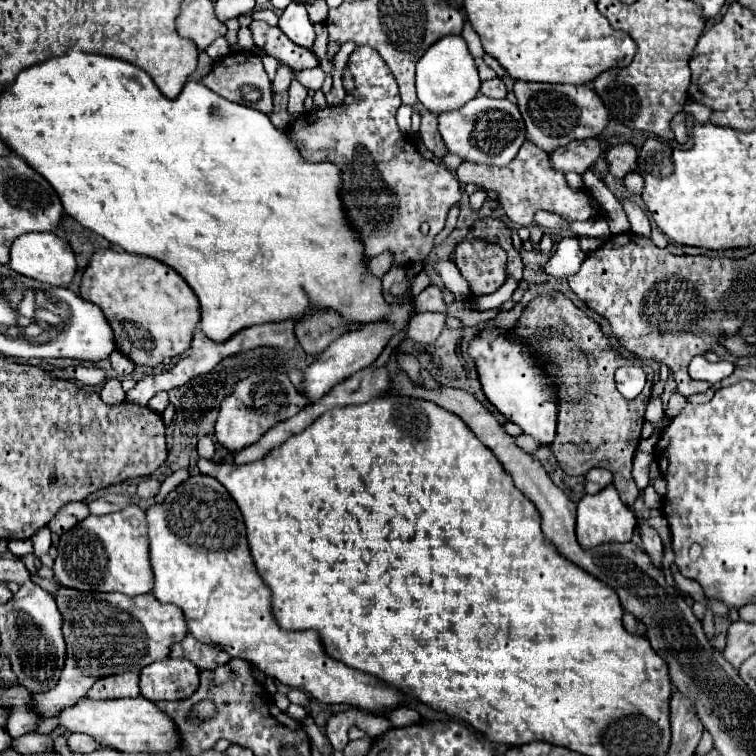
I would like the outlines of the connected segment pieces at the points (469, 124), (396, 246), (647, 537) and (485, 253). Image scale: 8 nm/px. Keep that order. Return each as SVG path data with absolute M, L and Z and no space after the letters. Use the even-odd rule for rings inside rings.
M477 94L469 104L459 110L439 114L439 134L447 146L447 152L457 154L465 162L487 164L487 166L507 166L525 142L525 122L519 108L509 100L495 100Z
M369 46L357 48L349 56L349 66L355 80L353 96L359 100L351 102L349 106L327 106L321 110L313 110L309 112L309 118L299 116L289 130L289 140L295 140L301 156L309 162L345 162L347 170L345 166L341 170L339 196L349 226L361 236L361 242L365 246L363 256L367 260L383 252L391 252L393 266L409 266L415 262L423 262L433 248L433 238L445 228L449 208L461 200L461 186L441 162L421 158L415 146L399 134L395 122L395 112L401 106L399 90L391 70L381 60L381 56ZM423 224L427 224L427 232L421 230Z
M639 522L639 528L641 528L643 550L645 550L647 556L653 560L653 564L657 564L657 568L663 568L663 544L661 544L657 532L651 530L645 522Z
M461 240L455 246L455 264L471 284L473 294L491 294L505 282L505 252L485 240Z

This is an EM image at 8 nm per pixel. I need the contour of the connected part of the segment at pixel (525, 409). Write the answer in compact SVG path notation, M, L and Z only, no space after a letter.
M487 328L471 340L469 354L473 356L479 372L479 380L487 400L511 422L515 422L523 434L529 434L541 446L555 438L557 424L557 394L549 378L539 368L537 356L523 344L511 340L509 334L503 334L495 328Z

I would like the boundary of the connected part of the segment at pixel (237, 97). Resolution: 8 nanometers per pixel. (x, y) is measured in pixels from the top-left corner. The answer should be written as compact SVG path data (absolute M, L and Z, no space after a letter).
M245 54L245 58L233 58L233 60L221 60L215 64L215 68L203 78L203 84L207 88L211 88L213 92L217 92L219 96L231 100L231 102L237 102L237 104L243 104L247 108L253 108L253 110L259 110L259 112L265 112L269 114L271 108L273 108L273 92L271 92L271 80L261 64L261 58L259 56L253 56L253 54Z

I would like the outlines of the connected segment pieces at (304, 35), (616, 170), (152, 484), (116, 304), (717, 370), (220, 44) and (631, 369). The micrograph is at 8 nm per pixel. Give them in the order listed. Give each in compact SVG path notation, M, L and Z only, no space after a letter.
M291 2L283 16L279 18L279 28L287 34L289 40L293 40L295 44L303 46L303 48L311 48L313 40L315 40L315 30L313 24L307 18L307 10L303 4Z
M623 142L623 144L617 144L617 146L611 146L607 152L605 152L605 162L609 166L609 172L615 176L615 178L623 178L627 172L635 170L635 162L637 162L637 150L633 144L629 142Z
M145 478L137 484L137 496L139 498L153 498L159 492L159 482L155 478Z
M97 250L89 266L83 272L79 296L87 302L93 302L99 306L109 322L109 326L115 332L115 346L117 350L127 356L137 366L159 366L165 358L181 356L189 346L193 338L193 330L199 324L199 302L189 284L167 264L157 262L155 258L139 256L139 254L127 254L123 250Z
M695 356L691 362L689 362L689 376L693 380L703 380L703 382L709 382L709 384L717 384L721 382L723 378L727 378L731 372L735 370L735 366L731 362L725 362L725 360L719 360L719 362L709 362L705 360L703 356Z
M217 38L205 52L207 52L213 60L221 60L221 58L225 58L225 56L229 54L229 44L227 44L225 38Z
M621 366L615 372L615 380L617 380L617 388L623 392L623 396L627 400L635 400L645 386L645 372L641 366Z

